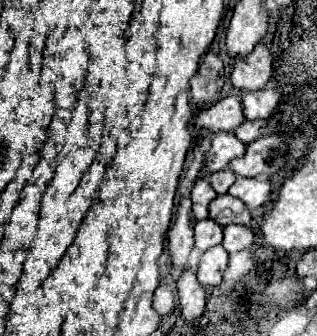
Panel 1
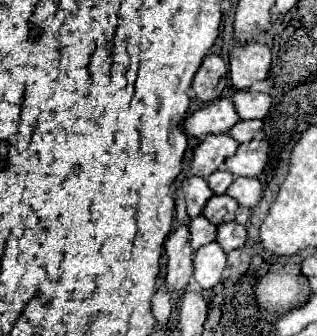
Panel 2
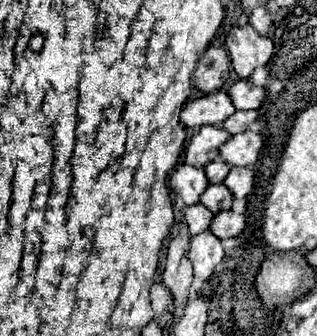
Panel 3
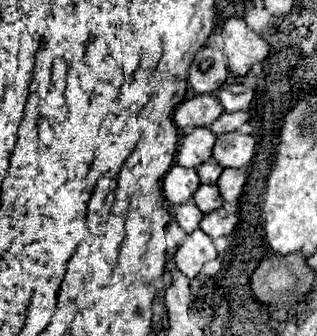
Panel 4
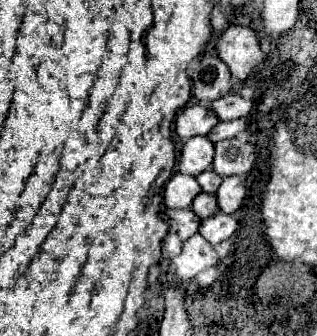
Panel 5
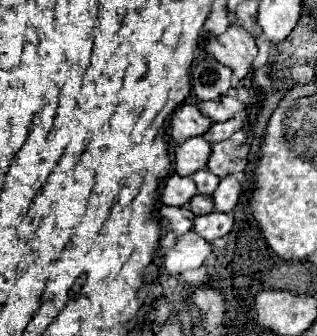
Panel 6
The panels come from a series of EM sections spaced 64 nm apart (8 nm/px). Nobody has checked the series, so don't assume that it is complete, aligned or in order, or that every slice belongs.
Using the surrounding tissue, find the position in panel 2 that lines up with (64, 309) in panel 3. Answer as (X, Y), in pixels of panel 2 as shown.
(65, 299)

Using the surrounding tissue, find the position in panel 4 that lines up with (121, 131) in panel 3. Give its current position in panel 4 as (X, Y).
(125, 129)

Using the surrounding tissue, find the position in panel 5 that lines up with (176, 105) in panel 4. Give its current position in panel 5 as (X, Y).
(179, 113)

